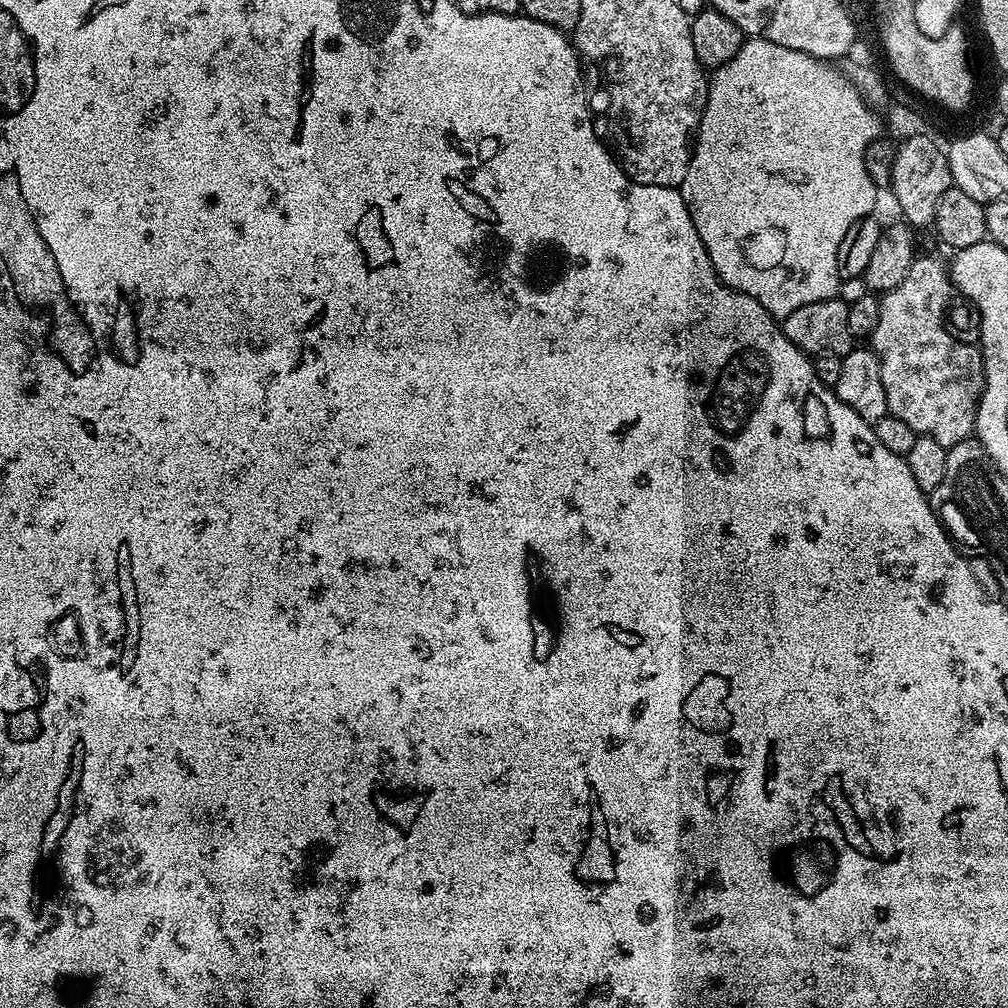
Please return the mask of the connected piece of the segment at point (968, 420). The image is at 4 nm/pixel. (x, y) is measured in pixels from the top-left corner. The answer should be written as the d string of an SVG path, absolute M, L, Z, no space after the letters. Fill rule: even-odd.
M917 255L910 268L906 271L906 276L899 282L898 286L883 293L879 297L880 313L878 314L877 328L870 335L870 347L875 352L876 357L880 360L882 366L882 386L886 386L886 406L888 407L888 415L894 418L902 418L902 422L906 422L917 436L929 436L934 438L934 442L942 442L942 446L946 449L952 448L958 442L969 439L973 435L976 426L976 415L978 414L978 406L980 405L980 396L984 392L984 353L975 344L967 344L960 341L956 335L953 335L946 323L946 313L949 311L950 305L953 303L954 285L950 275L950 268L947 263L944 264L940 260L935 260L932 256Z

